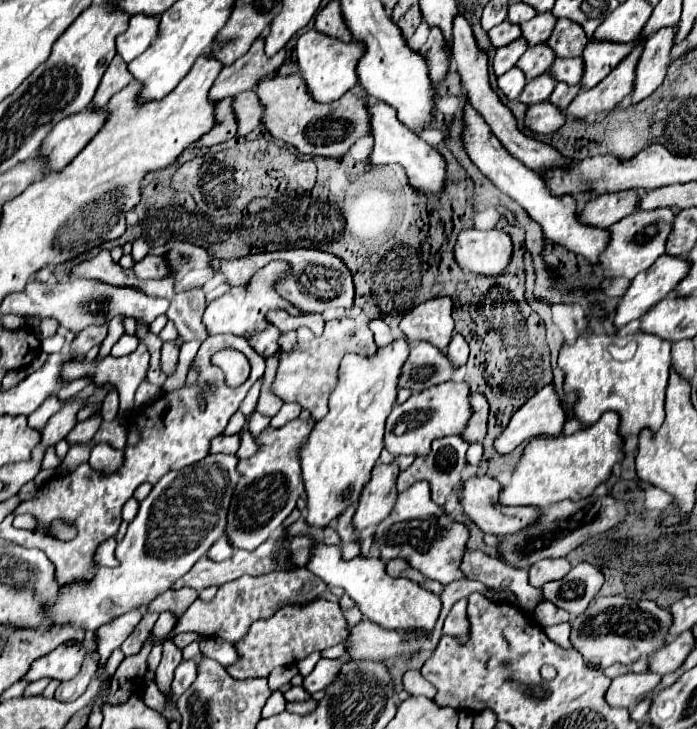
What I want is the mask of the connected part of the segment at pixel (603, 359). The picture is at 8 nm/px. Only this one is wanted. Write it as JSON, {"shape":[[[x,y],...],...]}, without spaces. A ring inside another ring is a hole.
{"shape":[[[587,327],[573,345],[563,345],[559,353],[559,367],[565,373],[563,389],[565,393],[577,395],[573,413],[581,427],[591,427],[605,411],[619,413],[619,433],[623,439],[629,435],[639,435],[643,429],[653,433],[661,427],[665,415],[665,389],[671,369],[671,343],[649,333],[633,333],[619,337],[619,347],[629,341],[637,343],[637,353],[625,363],[619,363],[609,355],[609,345],[615,343],[615,337],[607,333],[595,335],[591,327]]]}

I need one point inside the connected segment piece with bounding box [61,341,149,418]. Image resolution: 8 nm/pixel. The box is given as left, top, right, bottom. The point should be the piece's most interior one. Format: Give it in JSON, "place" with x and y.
{"place":[127,373]}

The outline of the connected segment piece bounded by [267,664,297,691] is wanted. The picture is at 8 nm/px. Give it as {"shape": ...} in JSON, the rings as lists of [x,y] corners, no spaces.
{"shape":[[[289,665],[289,667],[279,667],[279,669],[273,669],[271,675],[267,677],[269,681],[269,689],[271,691],[277,691],[281,685],[287,685],[291,681],[291,677],[297,675],[297,667],[295,665]]]}

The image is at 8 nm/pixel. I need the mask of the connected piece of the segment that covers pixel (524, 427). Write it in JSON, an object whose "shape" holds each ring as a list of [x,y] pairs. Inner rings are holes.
{"shape":[[[547,385],[513,413],[503,433],[495,439],[493,447],[497,453],[507,455],[527,439],[557,437],[563,429],[565,419],[567,415],[557,399],[553,385]]]}

